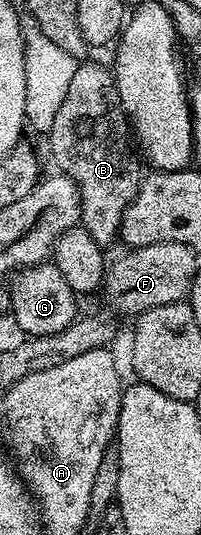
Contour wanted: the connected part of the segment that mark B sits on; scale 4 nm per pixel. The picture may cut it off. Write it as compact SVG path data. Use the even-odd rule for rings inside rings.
M81 62L48 134L57 170L74 181L82 200L81 228L101 247L120 237L126 209L144 180L143 162L132 144L130 121L116 92L113 72L98 63Z

